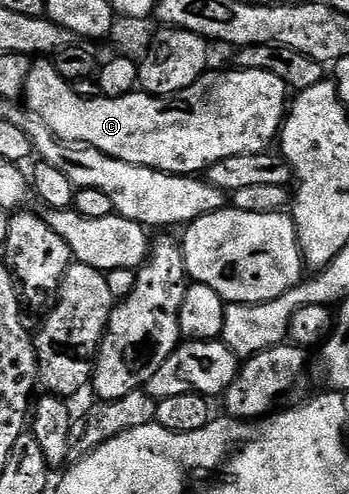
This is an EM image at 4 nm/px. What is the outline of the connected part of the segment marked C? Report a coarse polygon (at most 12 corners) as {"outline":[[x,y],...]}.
{"outline":[[53,59],[25,107],[58,140],[173,176],[267,151],[288,89],[207,71],[174,96],[76,94]]}

